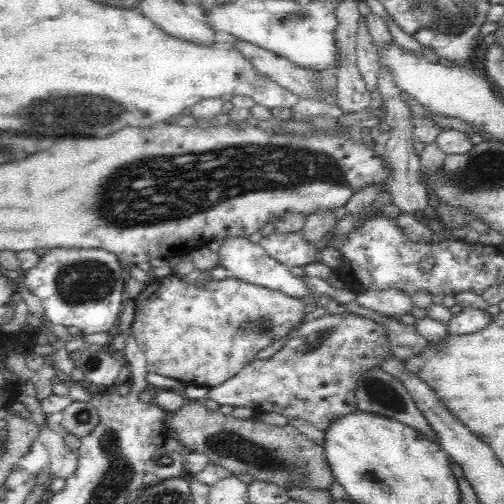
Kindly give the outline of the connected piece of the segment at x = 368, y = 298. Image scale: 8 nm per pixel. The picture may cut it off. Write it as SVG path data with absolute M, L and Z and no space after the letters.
M398 288L368 289L357 293L358 304L380 312L390 318L397 314L408 314L413 306L410 296Z

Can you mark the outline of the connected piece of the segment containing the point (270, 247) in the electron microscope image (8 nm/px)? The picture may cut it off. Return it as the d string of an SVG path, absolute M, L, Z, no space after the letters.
M274 232L262 237L260 246L268 256L289 268L318 262L319 249L303 237L303 232L280 234Z

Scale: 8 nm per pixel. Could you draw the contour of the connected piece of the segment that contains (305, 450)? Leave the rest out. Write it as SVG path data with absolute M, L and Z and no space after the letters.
M204 400L187 401L176 413L168 417L170 434L182 444L185 451L198 452L241 477L249 477L280 487L308 487L329 490L333 474L324 459L324 450L312 443L304 434L287 424L282 428L259 422L255 418L239 420L219 410L209 410Z

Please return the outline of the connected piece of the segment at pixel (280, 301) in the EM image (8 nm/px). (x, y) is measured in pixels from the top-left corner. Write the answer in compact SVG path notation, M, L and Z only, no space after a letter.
M164 272L160 273L160 278L146 285L134 299L136 310L131 324L132 332L146 357L148 373L156 372L160 376L197 387L216 387L236 376L250 361L256 359L257 352L286 338L306 314L306 302L303 300L230 276L219 281L212 280L206 289L200 289L192 280L184 281L177 274L169 276Z

